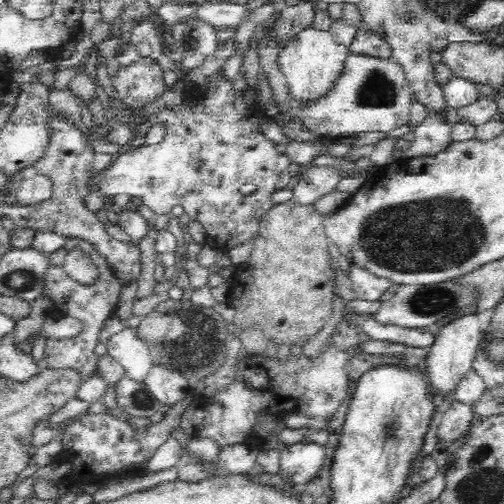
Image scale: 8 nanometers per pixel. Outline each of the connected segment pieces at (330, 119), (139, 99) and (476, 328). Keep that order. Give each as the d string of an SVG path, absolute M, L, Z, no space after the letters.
M349 54L340 78L330 92L310 108L300 108L292 98L292 110L282 114L304 124L318 137L359 132L389 132L408 122L410 107L415 101L411 84L403 66L392 58L382 60L371 56Z
M138 57L130 66L121 67L112 78L120 100L132 110L143 108L161 96L168 86L163 81L163 69L149 58Z
M473 310L470 314L464 314L444 324L436 334L435 342L428 349L426 372L439 400L454 393L462 376L473 368L483 333L482 320L478 318L477 311Z

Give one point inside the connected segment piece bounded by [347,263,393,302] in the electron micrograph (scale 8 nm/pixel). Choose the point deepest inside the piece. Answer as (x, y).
(367, 286)

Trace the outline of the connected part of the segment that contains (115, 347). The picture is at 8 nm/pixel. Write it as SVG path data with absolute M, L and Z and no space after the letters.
M124 328L106 341L108 355L116 360L128 378L136 383L144 383L156 357L137 336L137 328Z

